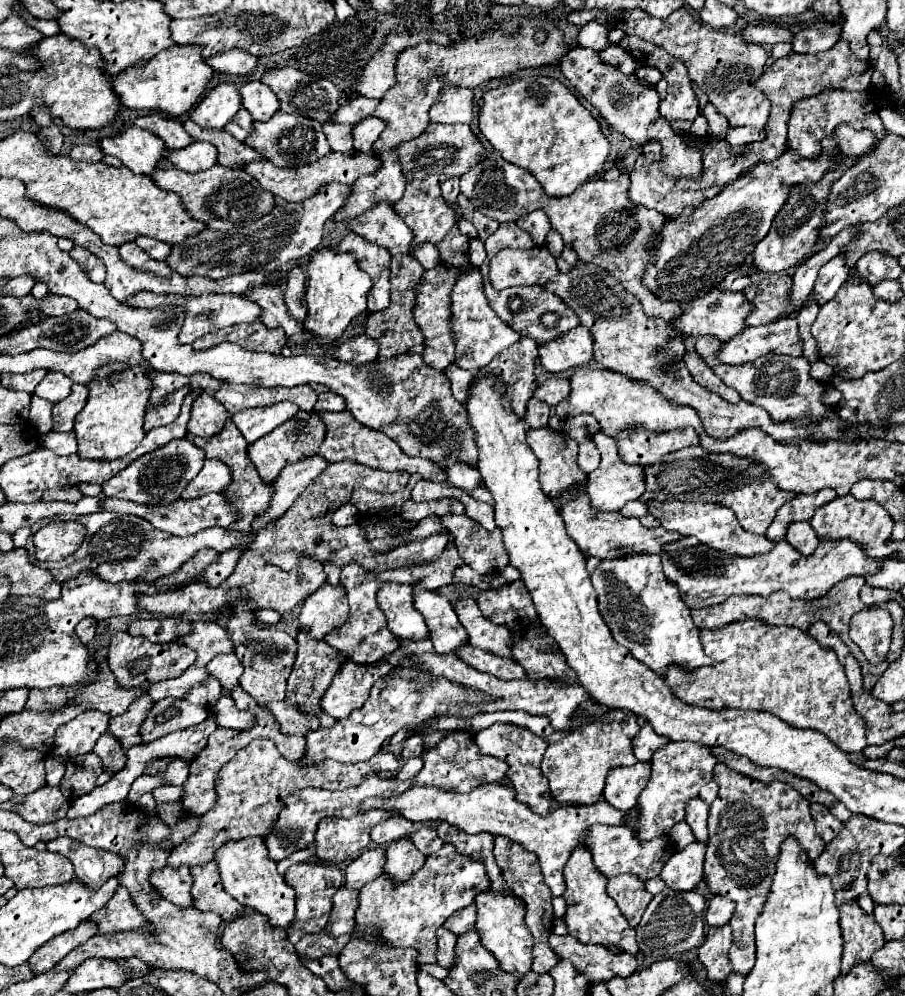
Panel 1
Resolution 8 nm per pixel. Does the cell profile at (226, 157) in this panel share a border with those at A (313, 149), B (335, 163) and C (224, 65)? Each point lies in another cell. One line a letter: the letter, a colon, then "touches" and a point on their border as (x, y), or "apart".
A: touches (254, 150)
B: touches (252, 161)
C: apart

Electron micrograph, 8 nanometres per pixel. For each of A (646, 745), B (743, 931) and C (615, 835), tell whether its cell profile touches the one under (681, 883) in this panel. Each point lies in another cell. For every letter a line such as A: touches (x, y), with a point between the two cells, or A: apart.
A: apart
B: touches (703, 861)
C: touches (665, 862)

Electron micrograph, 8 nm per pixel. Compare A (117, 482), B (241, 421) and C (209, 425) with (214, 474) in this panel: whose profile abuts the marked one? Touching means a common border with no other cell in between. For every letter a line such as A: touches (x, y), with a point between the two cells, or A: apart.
A: touches (193, 478)
B: apart
C: apart

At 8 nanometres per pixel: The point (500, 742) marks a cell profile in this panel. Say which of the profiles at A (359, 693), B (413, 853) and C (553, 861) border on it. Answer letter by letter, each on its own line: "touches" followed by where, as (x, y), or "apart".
A: apart
B: apart
C: touches (525, 802)

